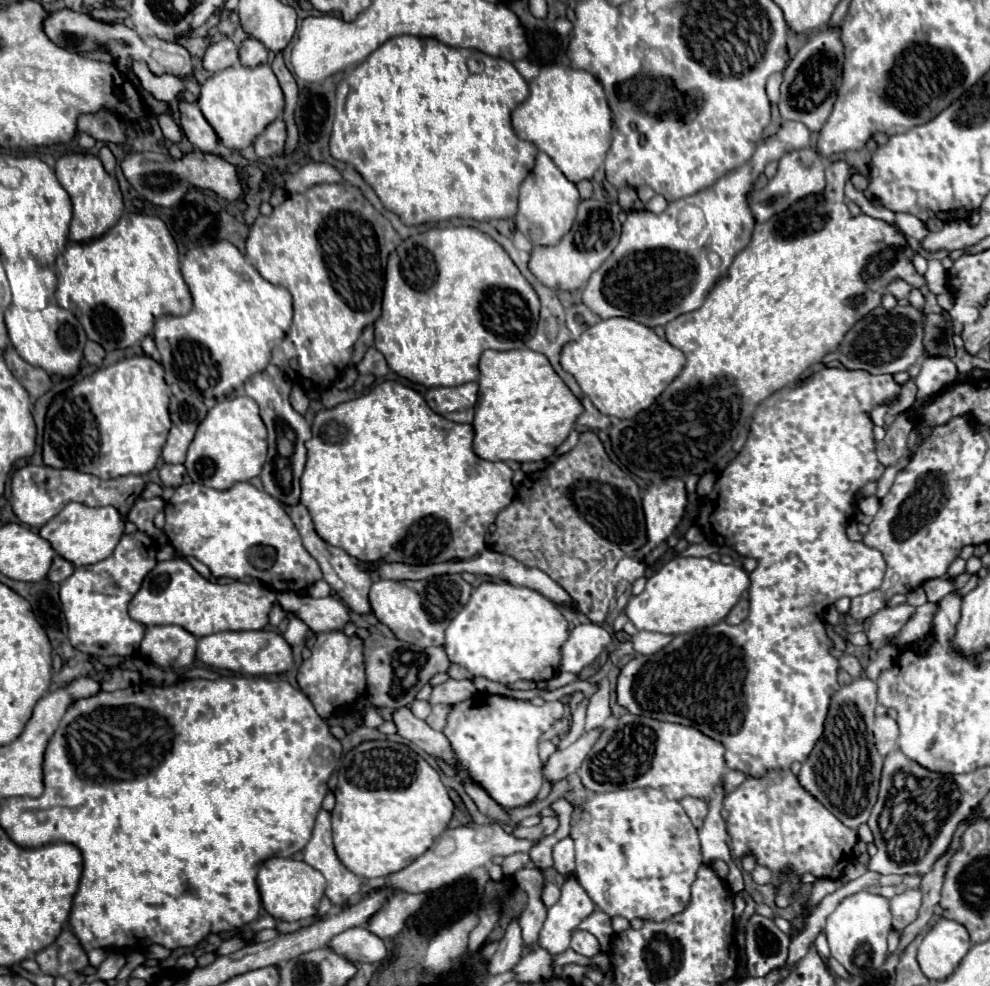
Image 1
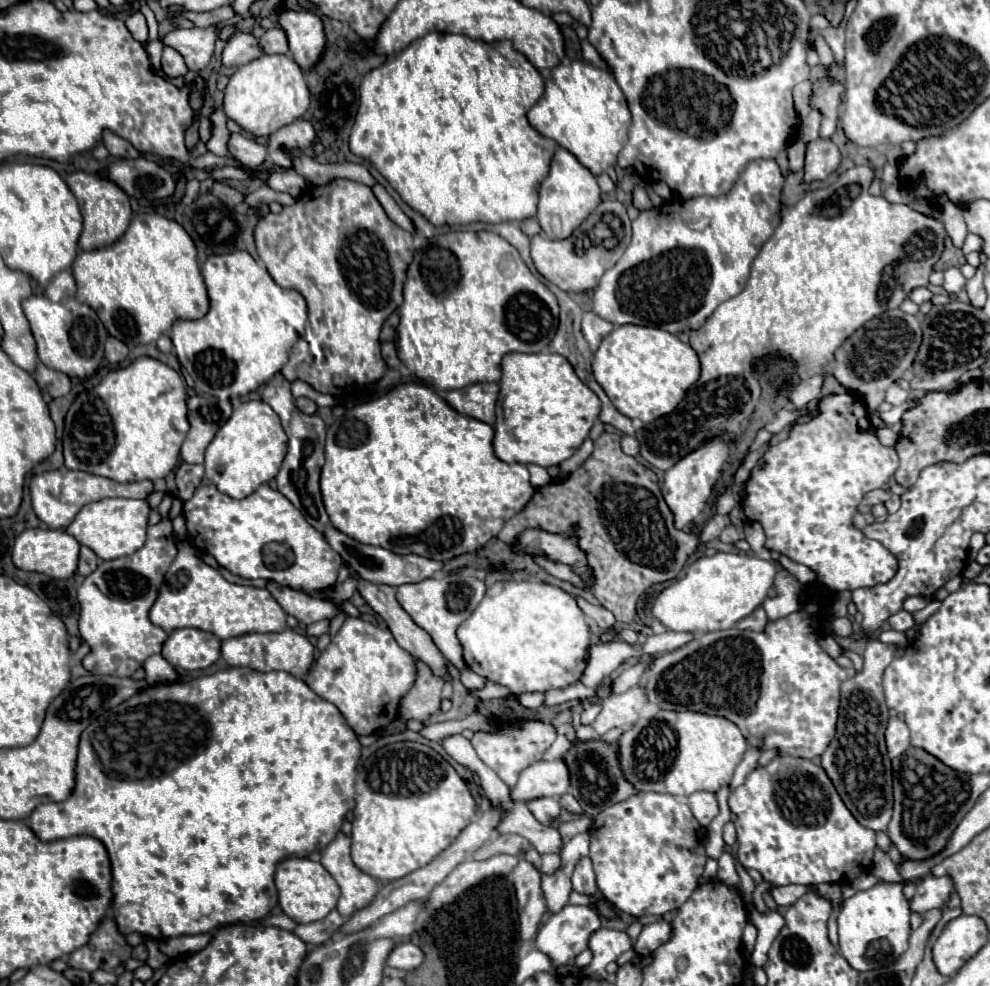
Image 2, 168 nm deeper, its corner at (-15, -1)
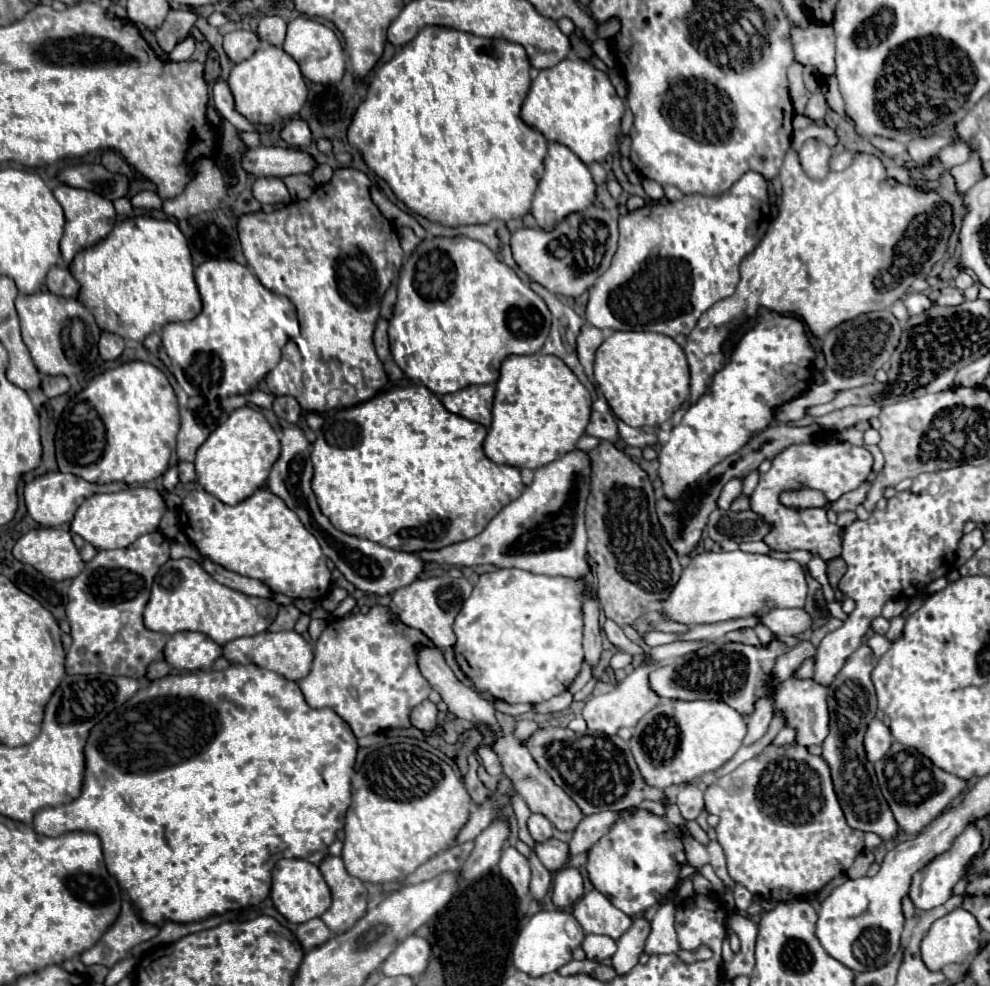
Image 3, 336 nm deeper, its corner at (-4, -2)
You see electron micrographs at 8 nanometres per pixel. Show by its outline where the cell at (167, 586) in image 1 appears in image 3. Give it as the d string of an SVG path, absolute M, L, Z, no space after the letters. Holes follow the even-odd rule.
M190 558L168 560L156 574L152 584L152 594L144 610L144 624L148 630L174 634L182 630L196 630L210 636L216 644L242 636L256 636L266 632L276 618L278 604L268 598L254 598L236 592L228 586L216 582L198 562Z

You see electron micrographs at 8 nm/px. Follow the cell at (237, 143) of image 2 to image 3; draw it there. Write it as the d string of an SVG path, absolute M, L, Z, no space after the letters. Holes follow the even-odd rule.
M248 148L242 154L242 168L254 176L288 176L310 174L316 162L310 154L296 148Z

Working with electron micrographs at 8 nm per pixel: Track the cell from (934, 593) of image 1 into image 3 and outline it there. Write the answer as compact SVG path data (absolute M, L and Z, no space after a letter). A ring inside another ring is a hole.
M896 616L896 618L890 620L890 630L886 632L886 638L888 638L890 642L894 642L896 638L900 638L900 634L902 634L902 630L904 630L904 622L906 622L904 616Z

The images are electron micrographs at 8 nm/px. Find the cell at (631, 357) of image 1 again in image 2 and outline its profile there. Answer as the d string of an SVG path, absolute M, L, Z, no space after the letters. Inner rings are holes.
M619 325L601 341L593 359L593 375L623 415L651 423L683 401L687 389L699 379L699 359L691 345L663 329Z

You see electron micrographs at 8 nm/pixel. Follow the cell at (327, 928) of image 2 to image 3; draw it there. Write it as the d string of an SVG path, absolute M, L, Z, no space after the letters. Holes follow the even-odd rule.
M320 918L308 920L308 922L300 924L296 930L296 938L304 950L310 950L312 946L326 942L330 936L332 936L332 932L328 930L328 926Z

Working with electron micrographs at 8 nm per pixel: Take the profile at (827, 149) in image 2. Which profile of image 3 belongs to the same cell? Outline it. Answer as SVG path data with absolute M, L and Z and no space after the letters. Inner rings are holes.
M808 140L800 148L800 164L810 178L822 180L828 174L828 162L830 162L830 148L824 142Z

